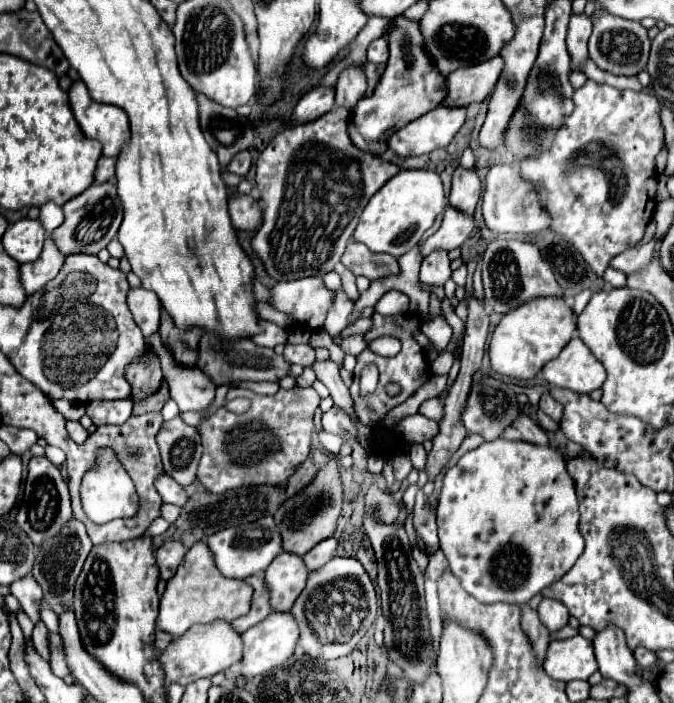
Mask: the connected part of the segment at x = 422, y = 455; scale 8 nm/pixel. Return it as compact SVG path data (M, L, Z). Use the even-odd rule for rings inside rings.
M413 444L410 447L410 458L412 461L412 465L418 471L423 471L426 467L426 458L427 452L424 451L424 447L422 444Z

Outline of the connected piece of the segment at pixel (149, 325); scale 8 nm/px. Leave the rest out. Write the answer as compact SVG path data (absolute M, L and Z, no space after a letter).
M131 289L129 293L129 309L135 317L135 323L141 327L145 341L149 341L151 333L157 333L161 321L161 301L155 291L149 289Z

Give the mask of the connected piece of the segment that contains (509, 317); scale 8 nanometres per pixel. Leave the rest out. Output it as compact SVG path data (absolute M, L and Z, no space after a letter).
M539 297L527 301L511 313L503 315L501 323L495 327L489 341L491 369L503 377L527 381L533 379L547 361L555 359L563 345L575 337L577 317L563 297Z

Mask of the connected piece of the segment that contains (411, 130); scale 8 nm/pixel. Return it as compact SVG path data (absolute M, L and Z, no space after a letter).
M439 105L393 133L389 139L389 149L399 157L431 153L435 149L447 147L463 123L465 109L447 109L445 105Z

